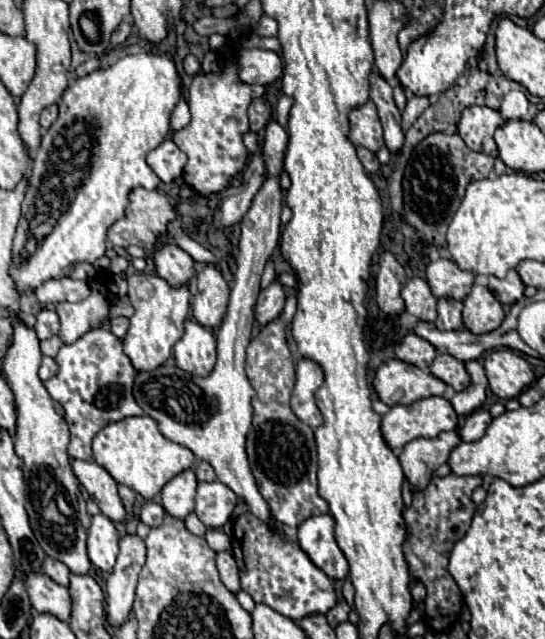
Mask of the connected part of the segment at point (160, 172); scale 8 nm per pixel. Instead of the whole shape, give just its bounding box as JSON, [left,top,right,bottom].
[147,138,187,184]

